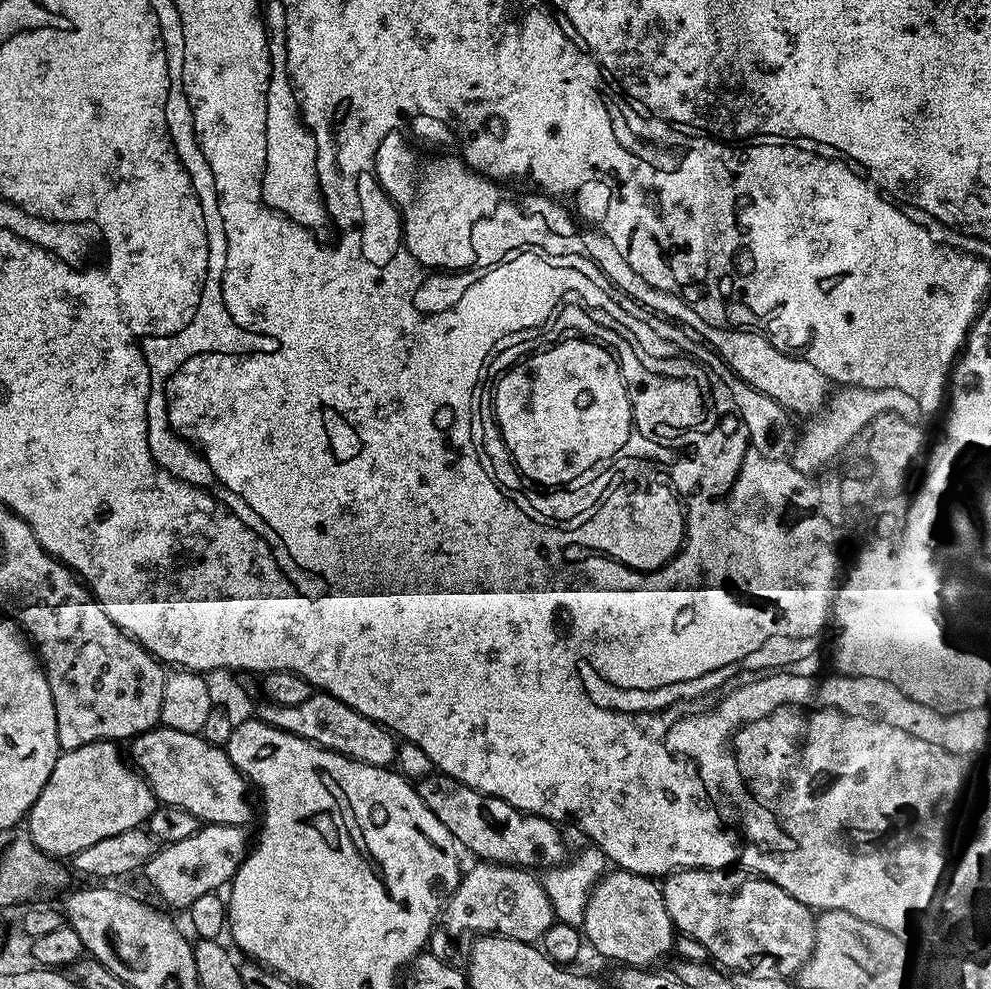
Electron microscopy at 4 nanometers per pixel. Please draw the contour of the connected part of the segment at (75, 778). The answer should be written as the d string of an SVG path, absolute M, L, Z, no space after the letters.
M99 740L78 746L69 752L61 751L54 770L50 770L46 786L42 786L42 794L38 794L26 817L26 831L38 850L53 858L71 858L78 854L78 850L86 850L86 846L102 842L102 838L147 825L150 814L154 814L158 803L156 795L139 771L126 759L125 753L123 756L116 748L119 747L113 741Z

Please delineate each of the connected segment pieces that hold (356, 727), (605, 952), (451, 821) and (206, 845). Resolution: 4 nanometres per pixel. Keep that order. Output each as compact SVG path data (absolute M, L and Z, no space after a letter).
M313 691L312 696L302 702L302 706L261 703L258 716L270 726L286 730L286 734L306 738L306 742L329 748L331 752L337 752L351 760L379 768L387 768L396 763L397 737L381 724L375 724L370 718L358 714L358 710L346 706L346 702L334 698L329 692Z
M612 870L600 877L586 902L582 935L589 949L626 968L651 968L673 951L678 935L666 910L661 885L651 876Z
M443 774L427 776L415 785L415 789L422 802L430 806L430 814L434 814L434 818L438 818L438 822L450 830L463 851L465 848L466 851L473 852L477 861L527 870L547 870L556 868L569 859L568 848L560 837L561 829L545 816L521 812L510 806L510 802L502 802L502 798L482 794Z
M204 824L183 842L163 845L152 855L151 860L144 865L142 875L148 879L149 886L169 904L169 906L167 905L169 909L180 908L180 910L187 910L194 902L194 898L231 885L238 866L250 851L250 836L247 836L244 832L247 831L239 824Z

